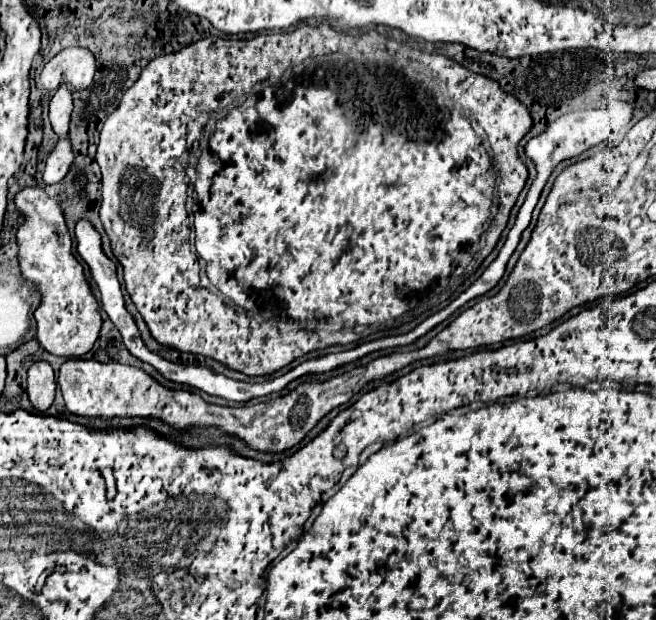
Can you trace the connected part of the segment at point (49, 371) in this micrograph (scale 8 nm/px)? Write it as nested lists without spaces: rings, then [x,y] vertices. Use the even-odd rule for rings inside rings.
[[[35,361],[31,363],[27,371],[27,395],[39,411],[47,411],[55,397],[55,373],[53,367],[47,361]]]

